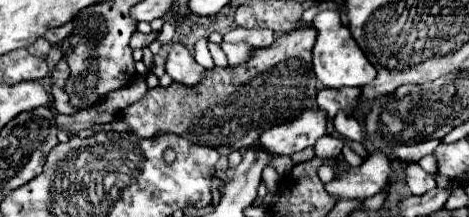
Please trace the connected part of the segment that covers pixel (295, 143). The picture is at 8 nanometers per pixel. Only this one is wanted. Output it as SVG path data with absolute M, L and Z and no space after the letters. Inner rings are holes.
M306 110L292 122L278 124L278 126L272 126L272 128L264 130L264 134L260 134L260 138L256 140L256 146L262 144L262 150L268 152L268 154L274 154L274 156L290 156L290 154L300 152L308 146L314 146L316 140L322 138L324 134L326 134L326 114L322 110L316 110L316 112Z

